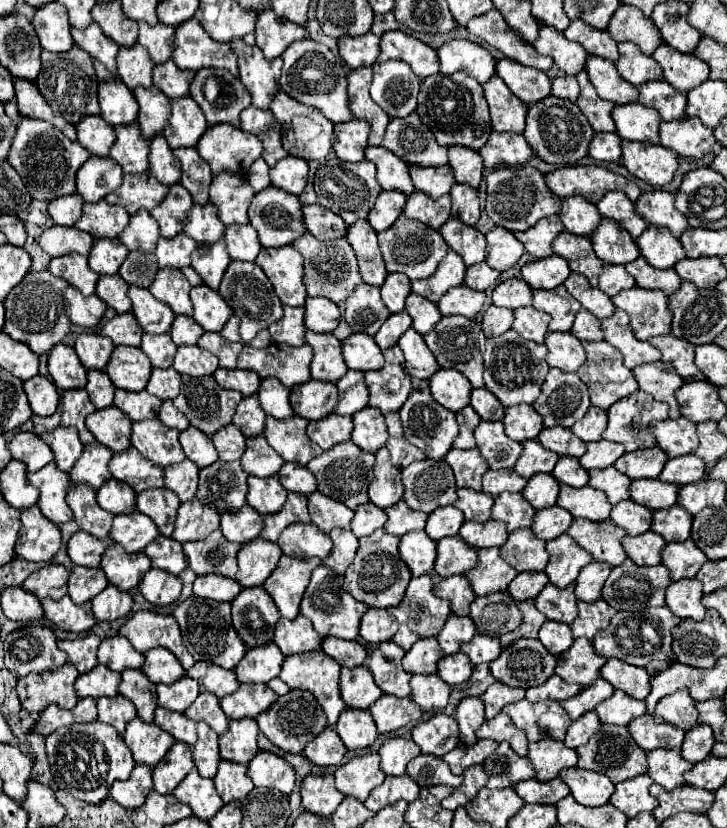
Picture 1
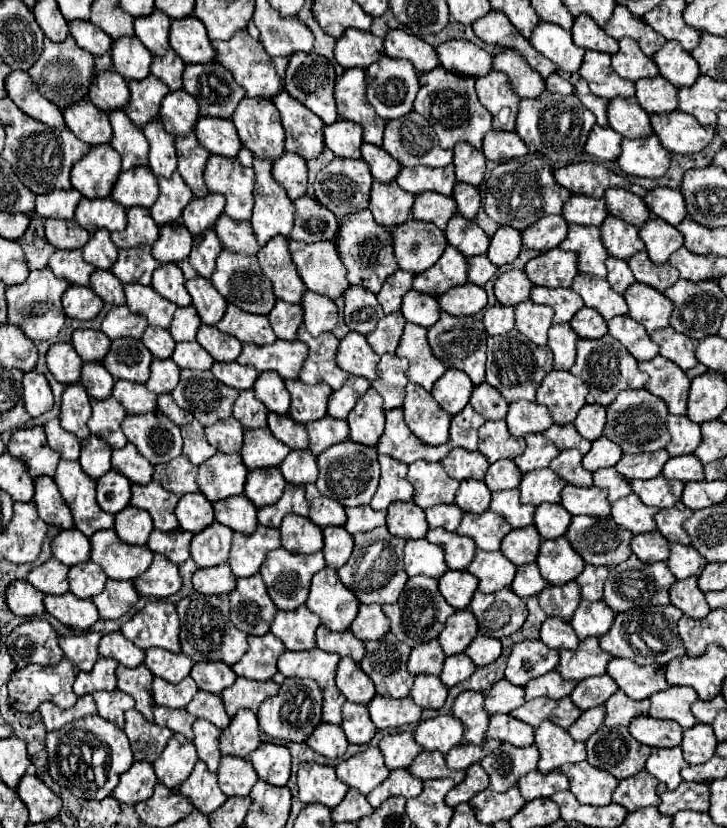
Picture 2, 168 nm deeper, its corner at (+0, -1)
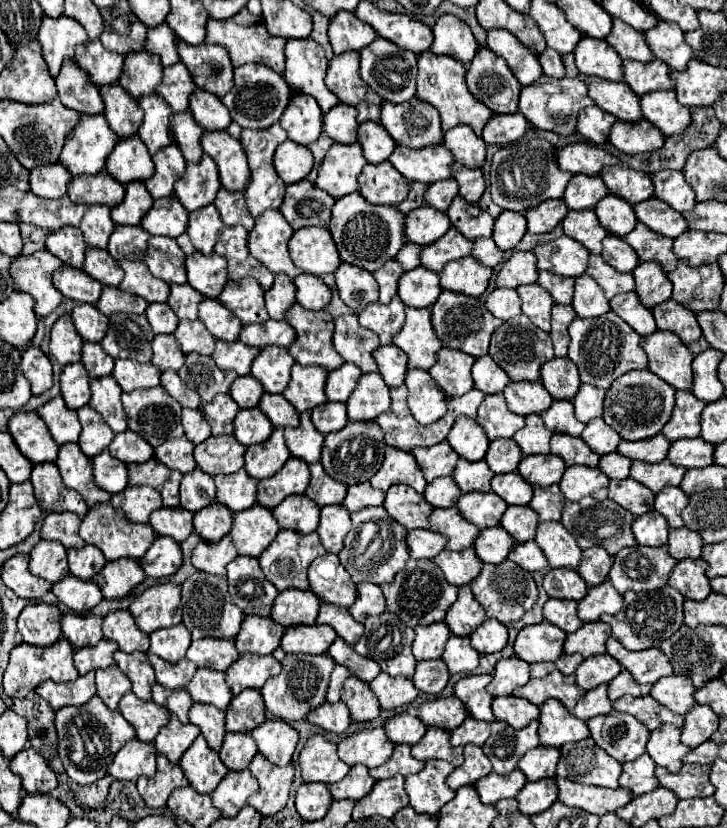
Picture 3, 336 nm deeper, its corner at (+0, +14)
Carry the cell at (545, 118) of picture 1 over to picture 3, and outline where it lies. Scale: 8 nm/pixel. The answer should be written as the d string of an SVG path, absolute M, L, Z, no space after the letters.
M542 76L538 82L522 88L518 112L534 128L556 132L560 136L572 136L572 134L576 134L576 124L578 124L580 110L586 108L586 106L592 106L592 104L594 104L594 100L588 96L588 88L582 80L578 80L578 78L552 80L548 76Z

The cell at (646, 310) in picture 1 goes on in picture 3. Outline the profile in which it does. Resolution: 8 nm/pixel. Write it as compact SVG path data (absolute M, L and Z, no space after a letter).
M640 262L632 274L636 280L636 294L646 308L654 308L670 298L672 282L656 262Z

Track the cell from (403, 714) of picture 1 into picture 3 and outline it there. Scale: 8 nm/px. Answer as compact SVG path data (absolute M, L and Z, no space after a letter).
M380 672L370 682L370 688L376 694L376 698L378 698L378 702L380 702L380 706L384 710L402 708L402 706L410 704L418 696L418 690L414 688L410 678L404 678L404 676L392 678L392 676L384 674L384 672Z

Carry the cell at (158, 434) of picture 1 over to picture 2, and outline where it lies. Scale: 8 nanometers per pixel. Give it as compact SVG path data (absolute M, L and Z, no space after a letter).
M160 411L126 415L122 431L152 465L166 463L182 453L180 427Z

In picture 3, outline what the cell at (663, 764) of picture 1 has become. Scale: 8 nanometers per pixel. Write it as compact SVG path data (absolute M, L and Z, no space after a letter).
M664 724L652 730L646 750L658 766L664 766L668 772L678 772L682 768L682 756L690 748L680 742L680 730L676 726Z

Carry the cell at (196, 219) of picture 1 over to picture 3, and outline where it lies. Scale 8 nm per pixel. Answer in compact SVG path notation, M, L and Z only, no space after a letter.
M202 156L200 164L190 164L186 174L174 184L176 198L186 210L204 208L204 204L212 204L218 190L222 188L218 168L210 156Z

